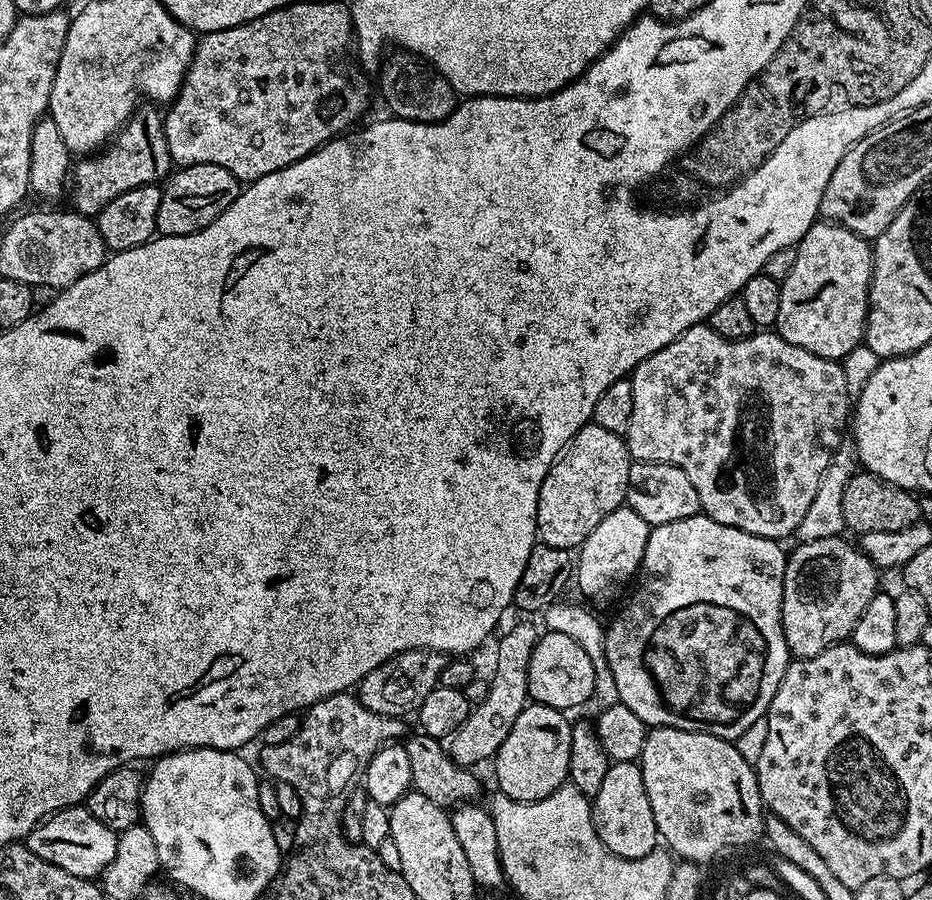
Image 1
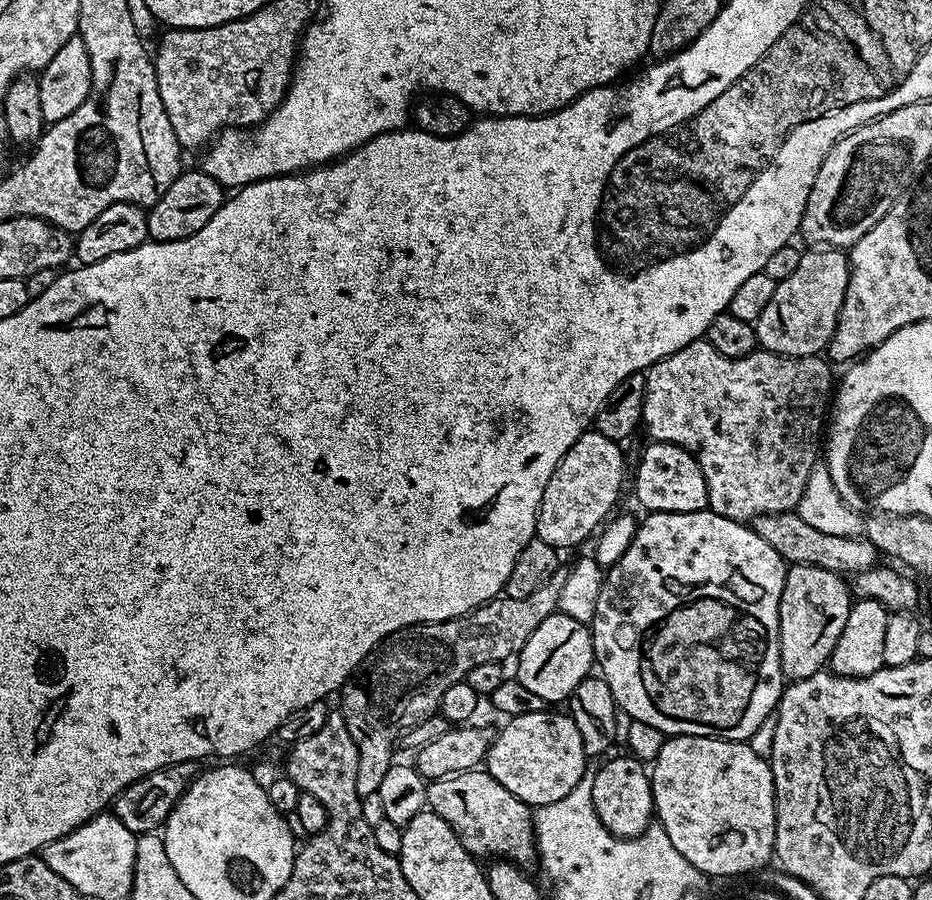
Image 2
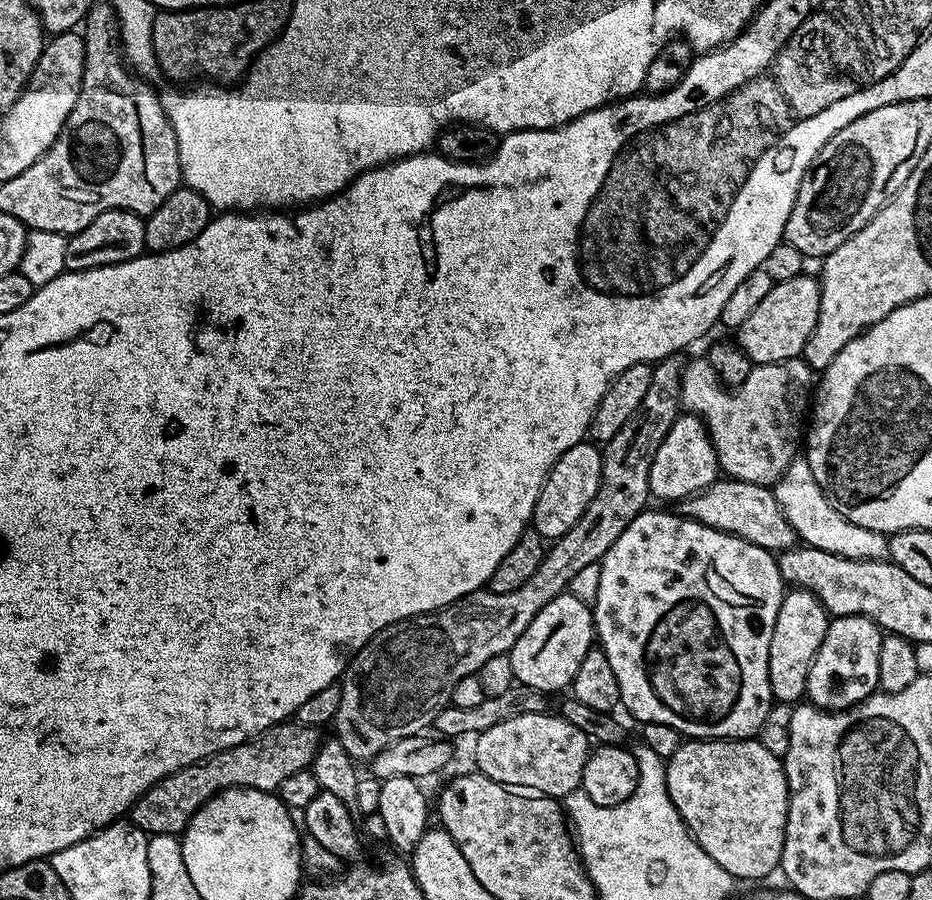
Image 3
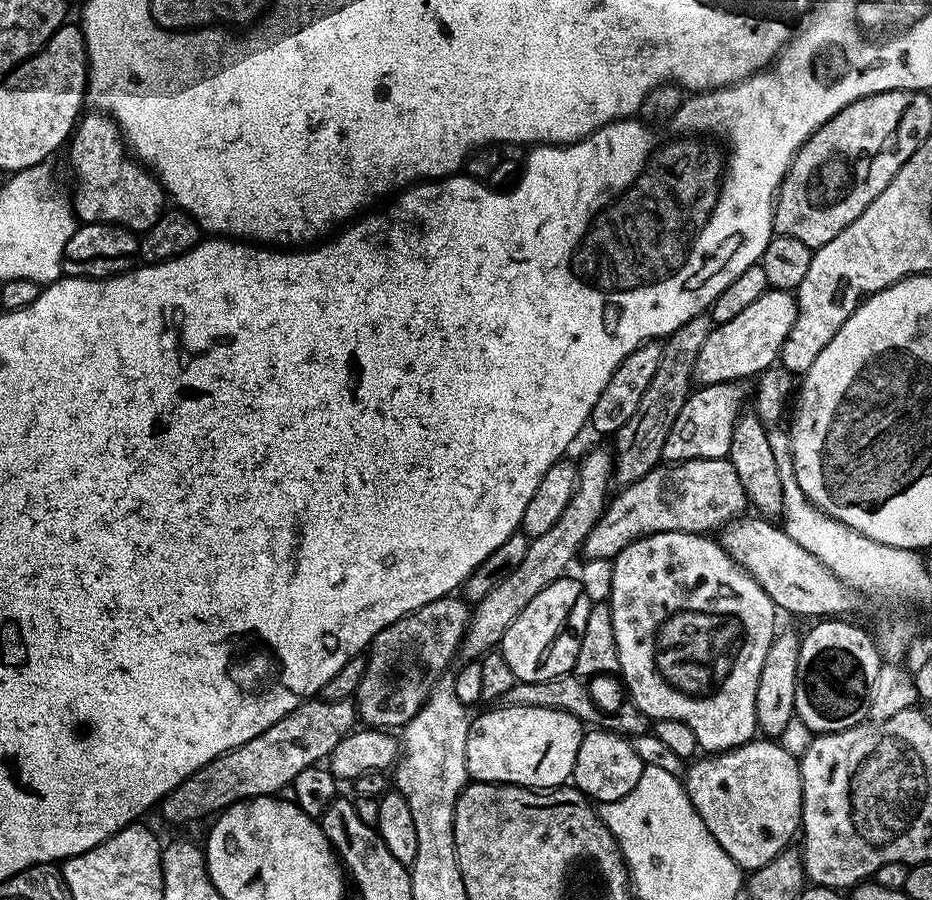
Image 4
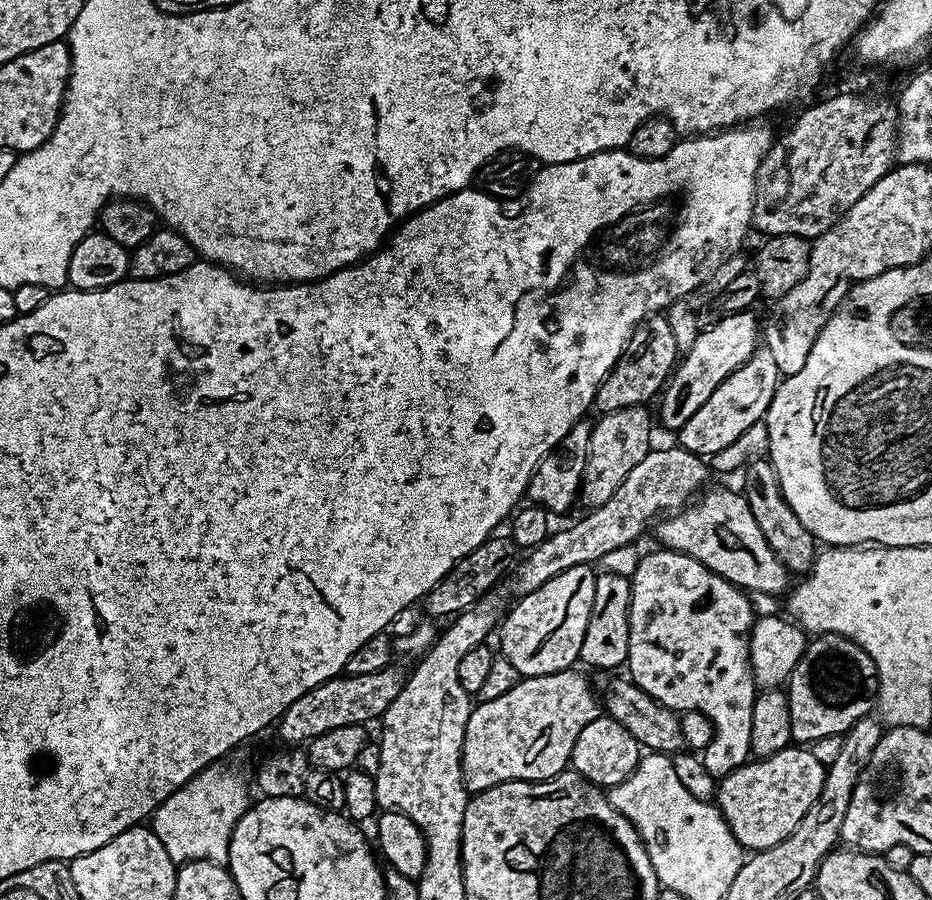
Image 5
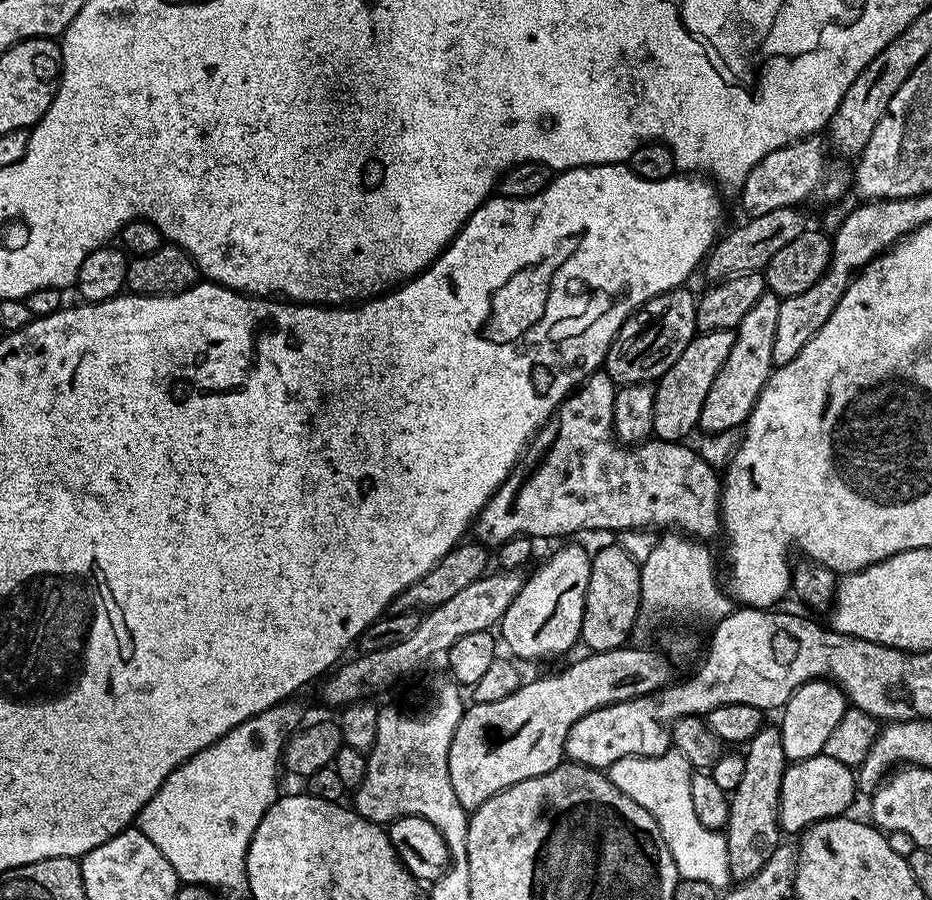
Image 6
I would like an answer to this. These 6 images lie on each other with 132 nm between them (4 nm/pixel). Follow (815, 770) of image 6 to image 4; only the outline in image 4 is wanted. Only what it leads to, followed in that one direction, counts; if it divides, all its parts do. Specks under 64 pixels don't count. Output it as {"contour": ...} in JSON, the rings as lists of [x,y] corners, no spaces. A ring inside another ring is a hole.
{"contour":[[[753,738],[728,752],[701,755],[687,765],[682,783],[718,846],[742,870],[766,866],[793,843],[792,835],[801,831],[800,761],[775,739]]]}

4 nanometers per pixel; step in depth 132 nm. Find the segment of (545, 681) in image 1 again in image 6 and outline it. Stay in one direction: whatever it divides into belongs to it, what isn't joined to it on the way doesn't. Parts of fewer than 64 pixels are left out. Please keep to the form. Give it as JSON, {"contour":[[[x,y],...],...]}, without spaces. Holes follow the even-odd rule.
{"contour":[[[576,542],[561,543],[564,545],[533,576],[529,575],[525,579],[518,598],[510,602],[510,610],[506,610],[500,619],[498,632],[503,647],[505,644],[517,661],[560,656],[563,652],[570,651],[580,640],[592,556],[582,545],[572,543]]]}

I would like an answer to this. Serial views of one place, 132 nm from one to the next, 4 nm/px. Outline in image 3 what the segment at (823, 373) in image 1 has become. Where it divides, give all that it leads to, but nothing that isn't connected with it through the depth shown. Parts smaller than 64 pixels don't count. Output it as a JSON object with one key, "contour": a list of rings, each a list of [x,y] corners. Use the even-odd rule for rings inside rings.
{"contour":[[[795,356],[789,360],[782,362],[770,362],[769,364],[758,364],[752,367],[750,374],[744,382],[735,385],[729,390],[724,383],[720,381],[720,373],[715,372],[711,366],[708,365],[707,359],[700,358],[700,360],[689,359],[685,363],[684,371],[680,373],[680,402],[685,413],[698,416],[704,421],[705,428],[708,429],[708,438],[711,440],[714,450],[716,451],[716,460],[720,464],[720,472],[725,477],[733,480],[741,480],[742,482],[754,482],[755,484],[766,484],[769,486],[775,485],[777,480],[782,478],[782,474],[790,466],[792,460],[797,459],[799,450],[802,448],[802,437],[806,432],[806,417],[810,412],[810,401],[814,396],[814,373],[812,368],[800,356]]]}

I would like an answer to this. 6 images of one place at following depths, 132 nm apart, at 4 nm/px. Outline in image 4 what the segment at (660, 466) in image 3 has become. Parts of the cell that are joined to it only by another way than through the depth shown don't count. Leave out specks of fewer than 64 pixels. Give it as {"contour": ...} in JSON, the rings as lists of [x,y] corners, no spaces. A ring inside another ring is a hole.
{"contour":[[[739,383],[706,384],[699,390],[689,392],[686,406],[678,413],[674,426],[670,426],[670,435],[666,438],[663,459],[681,464],[687,460],[705,460],[706,458],[725,458],[730,450],[730,438],[734,434],[736,419],[740,417],[744,392]]]}

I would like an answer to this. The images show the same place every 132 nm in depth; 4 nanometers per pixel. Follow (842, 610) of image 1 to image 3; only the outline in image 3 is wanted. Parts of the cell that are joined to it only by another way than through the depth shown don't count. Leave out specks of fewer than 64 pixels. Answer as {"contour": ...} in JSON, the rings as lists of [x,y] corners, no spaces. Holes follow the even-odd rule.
{"contour":[[[785,591],[778,618],[774,622],[774,634],[770,638],[768,669],[775,703],[795,706],[805,699],[810,666],[814,662],[814,654],[818,654],[818,646],[822,646],[822,638],[826,638],[829,619],[828,612],[820,605],[820,599],[812,592]]]}

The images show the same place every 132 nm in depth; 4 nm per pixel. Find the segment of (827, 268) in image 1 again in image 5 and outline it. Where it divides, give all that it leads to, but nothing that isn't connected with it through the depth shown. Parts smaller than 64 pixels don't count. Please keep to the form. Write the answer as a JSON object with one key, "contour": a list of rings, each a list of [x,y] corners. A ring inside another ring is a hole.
{"contour":[[[749,310],[747,312],[732,312],[729,314],[721,315],[721,320],[717,324],[712,324],[708,329],[697,331],[696,340],[689,348],[679,357],[678,363],[673,367],[669,377],[668,383],[664,385],[662,389],[662,395],[660,400],[660,416],[658,412],[658,420],[665,424],[666,427],[672,428],[672,430],[678,430],[682,426],[686,426],[686,422],[690,422],[690,417],[697,412],[698,406],[702,406],[702,402],[706,402],[706,398],[710,398],[710,394],[714,394],[714,390],[718,390],[718,386],[722,386],[722,382],[726,382],[726,378],[730,378],[730,374],[734,374],[734,370],[738,370],[740,364],[744,364],[749,358],[756,353],[757,348],[761,347],[762,340],[760,340],[760,320],[755,316],[755,311]]]}

